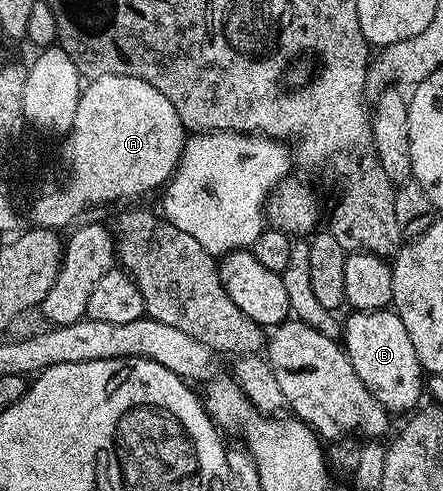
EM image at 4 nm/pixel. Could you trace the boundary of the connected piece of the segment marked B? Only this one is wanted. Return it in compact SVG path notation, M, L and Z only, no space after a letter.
M392 308L366 313L353 311L348 315L350 317L343 321L343 348L349 354L351 367L355 367L355 375L363 379L363 387L367 387L390 414L408 414L416 410L421 393L423 397L423 370L415 355L411 335L407 335L407 327L403 327L403 319L399 319Z

